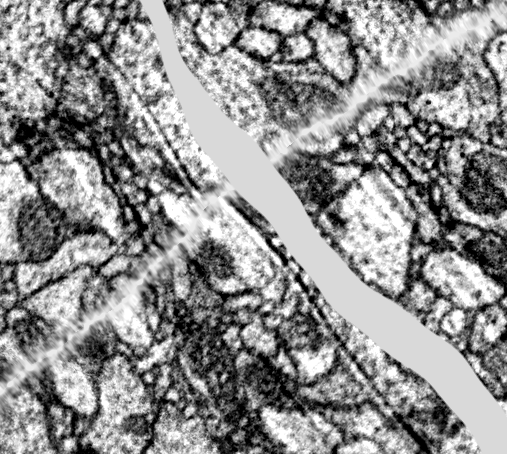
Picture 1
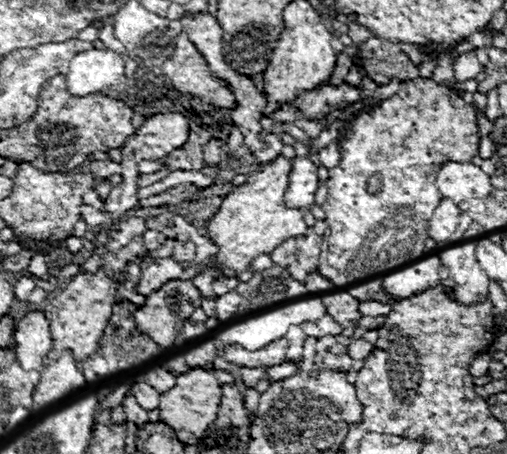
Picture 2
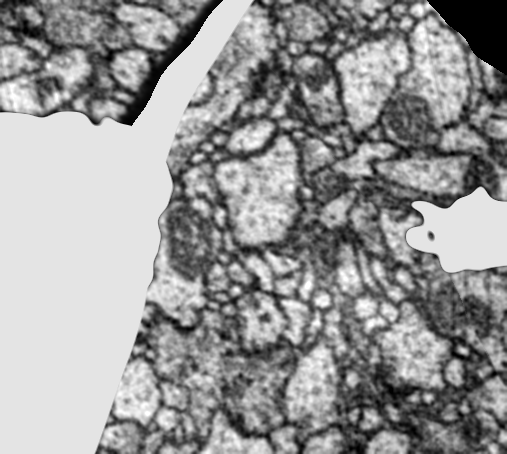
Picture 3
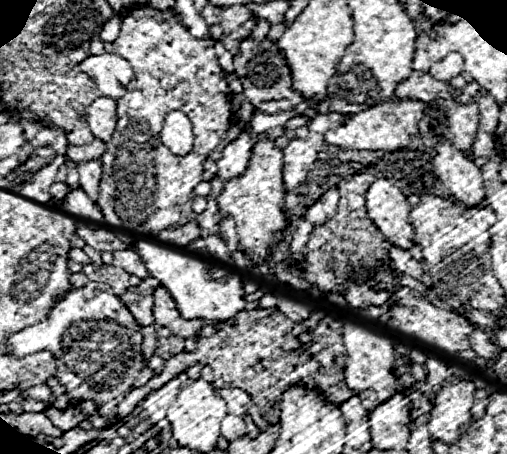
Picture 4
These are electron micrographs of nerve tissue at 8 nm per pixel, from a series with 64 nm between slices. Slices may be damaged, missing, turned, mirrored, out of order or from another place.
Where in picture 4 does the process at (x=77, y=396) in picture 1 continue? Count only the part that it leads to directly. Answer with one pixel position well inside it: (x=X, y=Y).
(x=462, y=180)

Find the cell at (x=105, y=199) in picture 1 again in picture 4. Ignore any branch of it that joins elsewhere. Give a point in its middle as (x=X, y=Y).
(x=313, y=44)

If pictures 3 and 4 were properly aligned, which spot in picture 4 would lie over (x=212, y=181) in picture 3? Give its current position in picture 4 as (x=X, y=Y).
(x=218, y=220)

